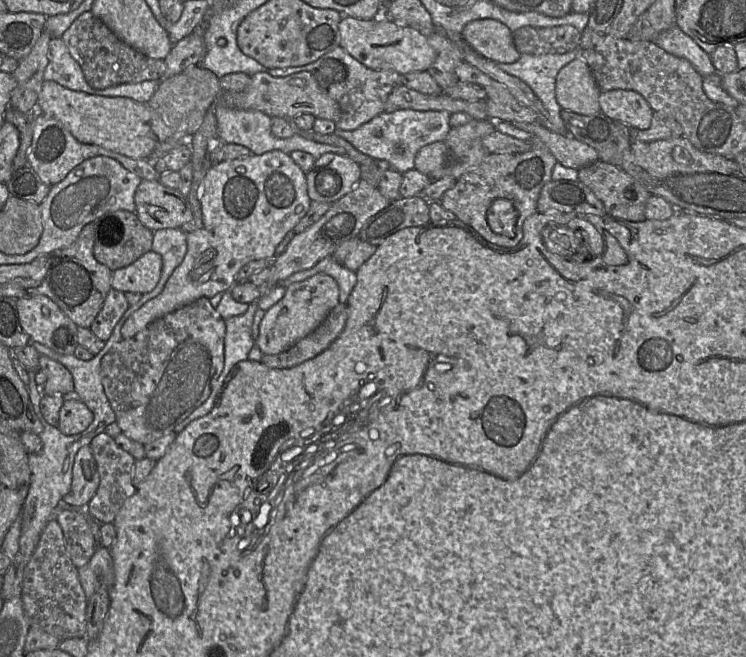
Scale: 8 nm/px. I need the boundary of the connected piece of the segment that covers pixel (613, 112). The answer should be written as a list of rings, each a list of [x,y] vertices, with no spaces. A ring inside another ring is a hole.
[[[634,90],[601,91],[599,104],[601,112],[614,121],[642,130],[651,125],[654,110],[645,98]]]

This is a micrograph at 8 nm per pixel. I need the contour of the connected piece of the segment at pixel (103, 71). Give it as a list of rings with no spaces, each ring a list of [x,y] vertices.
[[[90,11],[79,15],[61,38],[70,55],[80,65],[87,83],[92,88],[106,89],[121,84],[163,79],[166,69],[164,60],[147,57],[127,45]]]

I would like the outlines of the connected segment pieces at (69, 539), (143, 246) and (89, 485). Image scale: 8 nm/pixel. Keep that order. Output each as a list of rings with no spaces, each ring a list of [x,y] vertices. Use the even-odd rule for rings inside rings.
[[[62,510],[56,521],[62,529],[65,550],[72,563],[78,569],[89,563],[97,544],[88,517],[78,511]]]
[[[125,210],[109,212],[96,219],[94,223],[94,258],[111,271],[130,265],[152,250],[153,232],[140,222],[136,212]]]
[[[88,445],[81,447],[74,458],[69,492],[62,501],[76,507],[86,507],[99,486],[96,461]]]

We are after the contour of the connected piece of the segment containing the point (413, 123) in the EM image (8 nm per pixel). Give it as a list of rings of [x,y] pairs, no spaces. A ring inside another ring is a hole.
[[[402,109],[382,112],[355,130],[335,130],[335,134],[349,142],[359,152],[373,159],[386,160],[391,168],[404,173],[415,167],[415,156],[425,145],[445,141],[450,130],[447,111],[418,111]]]

